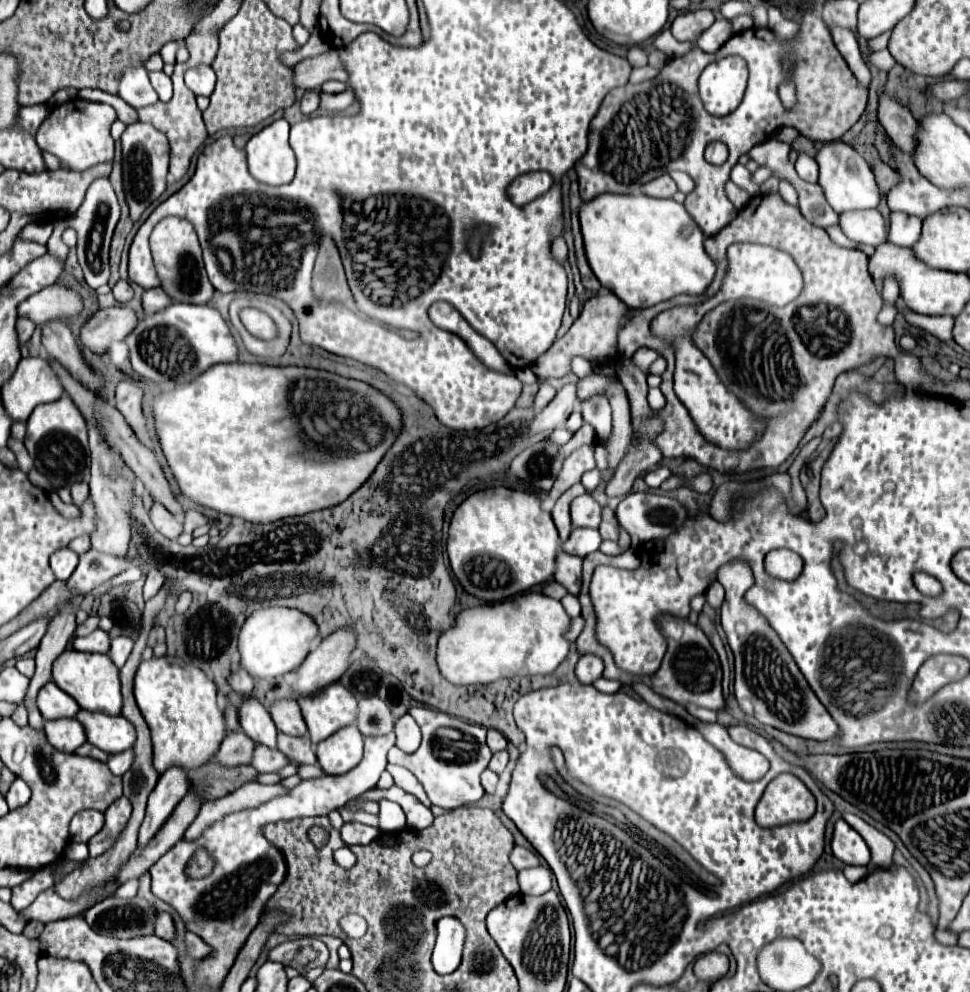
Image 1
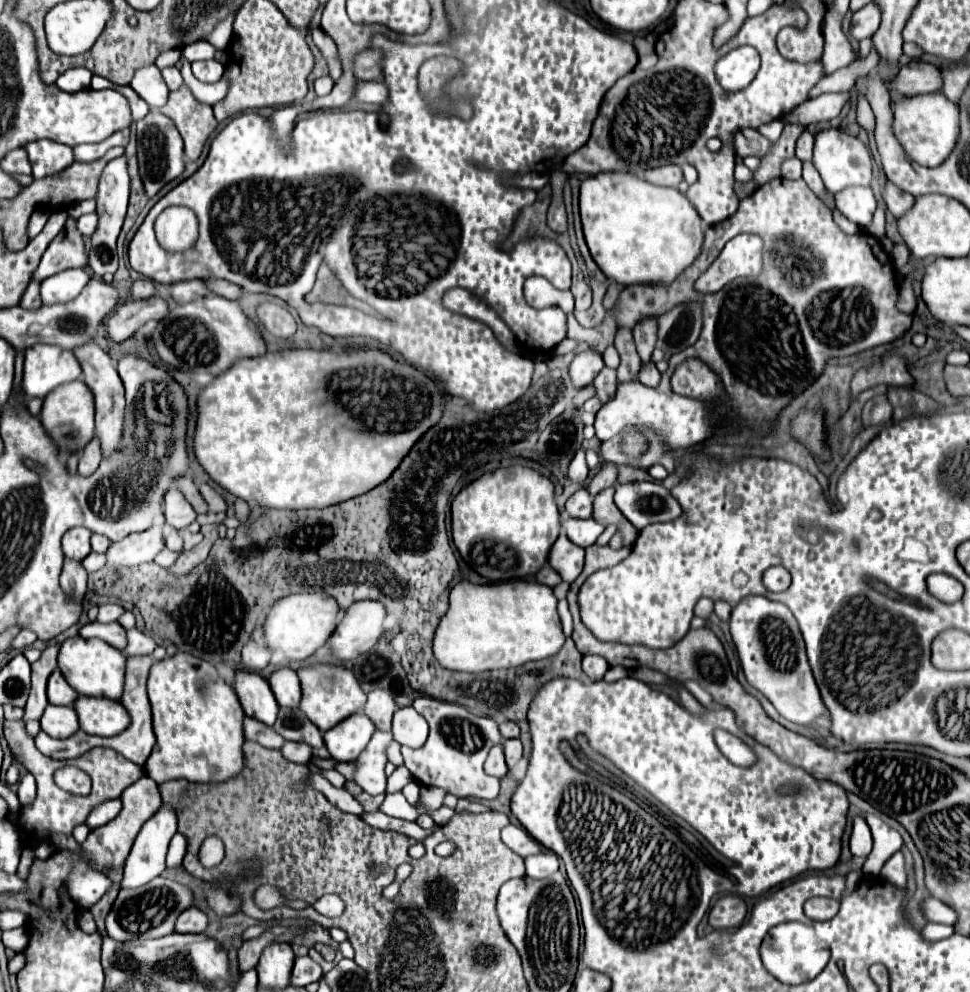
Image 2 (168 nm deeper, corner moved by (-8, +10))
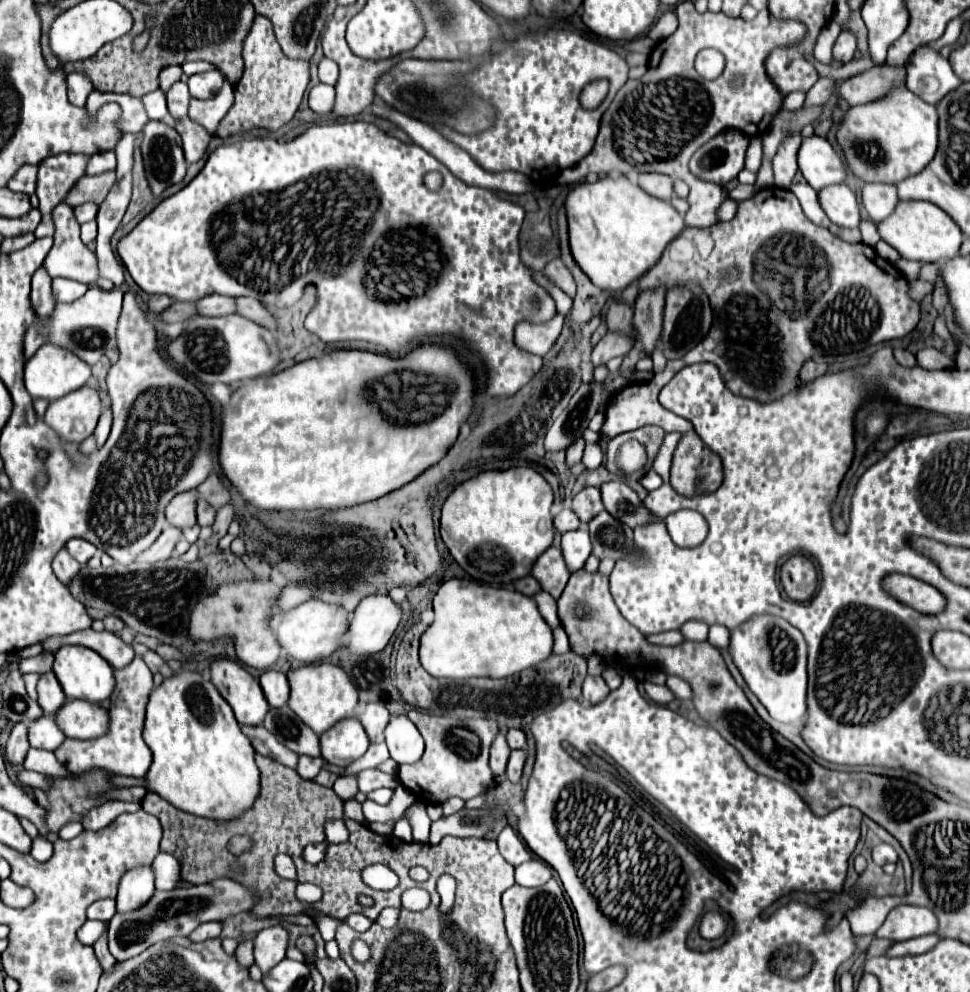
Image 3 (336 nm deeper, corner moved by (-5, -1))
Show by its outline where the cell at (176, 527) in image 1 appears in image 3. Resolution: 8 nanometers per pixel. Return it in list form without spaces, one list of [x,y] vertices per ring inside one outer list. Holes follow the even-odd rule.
[[[185,491],[185,493],[175,495],[165,509],[167,523],[179,529],[193,527],[197,523],[195,507],[197,507],[197,491]]]

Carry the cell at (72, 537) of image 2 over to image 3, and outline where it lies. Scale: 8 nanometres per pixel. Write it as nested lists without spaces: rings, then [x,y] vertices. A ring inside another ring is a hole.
[[[69,539],[65,547],[67,547],[67,551],[71,553],[71,557],[75,557],[81,565],[85,565],[85,563],[95,555],[95,551],[97,551],[97,547],[91,545],[91,543],[85,541],[85,539]]]

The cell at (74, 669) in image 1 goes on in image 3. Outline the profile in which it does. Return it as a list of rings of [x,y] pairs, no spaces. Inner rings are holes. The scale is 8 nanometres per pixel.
[[[65,645],[55,653],[53,673],[57,675],[67,699],[83,699],[89,703],[101,703],[103,699],[111,697],[111,691],[115,687],[113,667],[95,651],[89,647],[77,647],[77,645]]]

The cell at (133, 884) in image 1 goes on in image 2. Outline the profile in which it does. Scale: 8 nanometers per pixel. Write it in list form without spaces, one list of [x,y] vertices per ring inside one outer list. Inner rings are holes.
[[[162,804],[162,808],[142,826],[142,830],[136,836],[136,842],[124,864],[122,888],[140,888],[140,886],[148,884],[152,878],[162,874],[162,870],[166,868],[168,844],[170,844],[172,836],[176,834],[176,830],[178,830],[178,816],[174,816],[174,808],[166,808],[166,804]]]

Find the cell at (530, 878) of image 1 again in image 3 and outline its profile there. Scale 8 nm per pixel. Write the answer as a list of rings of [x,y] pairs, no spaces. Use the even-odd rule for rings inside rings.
[[[533,857],[531,861],[515,867],[515,881],[523,887],[539,887],[551,879],[551,873],[553,873],[553,869],[547,867],[545,861]]]

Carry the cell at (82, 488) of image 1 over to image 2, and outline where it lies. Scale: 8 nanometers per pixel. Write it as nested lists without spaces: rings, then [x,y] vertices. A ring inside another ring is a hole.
[[[94,438],[88,448],[84,450],[82,458],[80,458],[80,464],[78,464],[78,474],[80,476],[92,476],[96,470],[98,470],[98,464],[102,460],[102,454],[100,454],[100,444],[98,444],[98,438]]]

